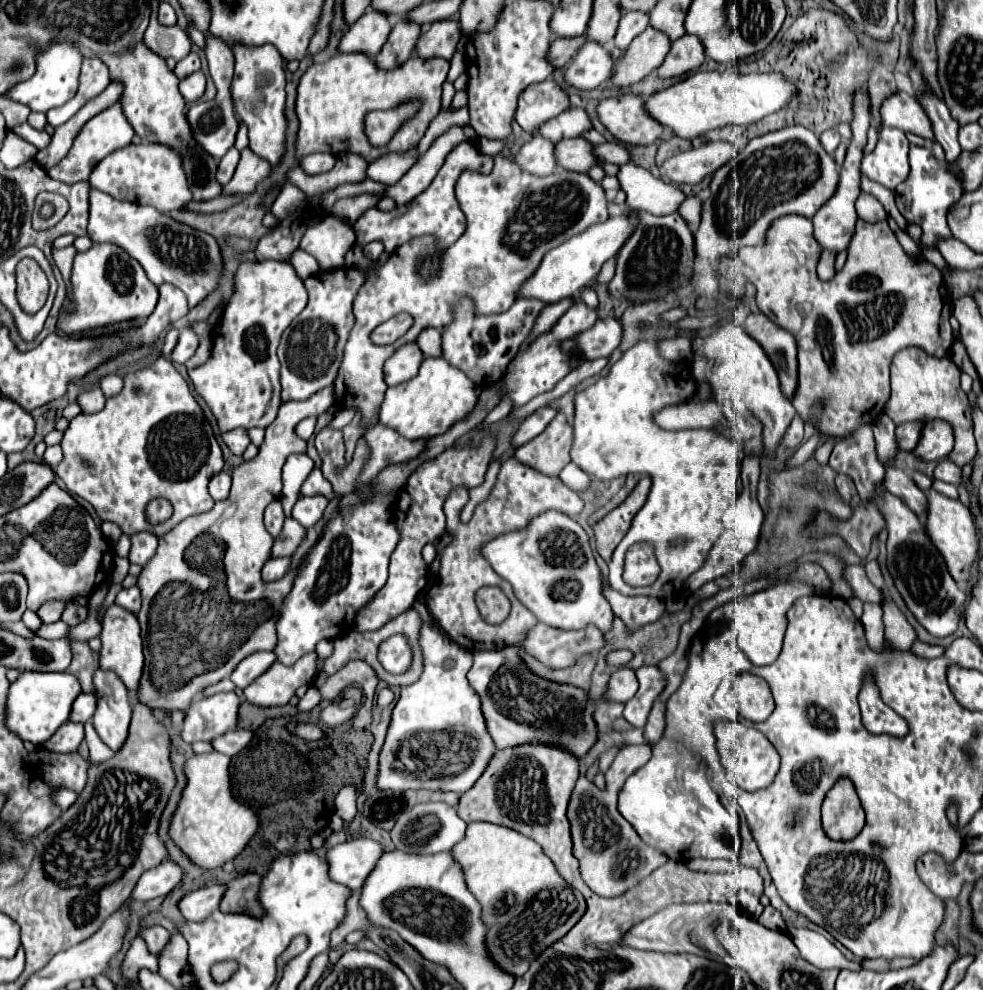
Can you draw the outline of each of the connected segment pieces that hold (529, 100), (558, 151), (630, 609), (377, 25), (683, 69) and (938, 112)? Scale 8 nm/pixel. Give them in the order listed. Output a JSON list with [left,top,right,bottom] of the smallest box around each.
[[515,80,571,134],[555,138,617,176],[603,578,665,630],[339,10,391,56],[657,34,707,78],[911,68,961,168]]

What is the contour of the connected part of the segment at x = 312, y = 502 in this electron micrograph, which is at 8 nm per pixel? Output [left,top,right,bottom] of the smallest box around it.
[293,496,329,528]

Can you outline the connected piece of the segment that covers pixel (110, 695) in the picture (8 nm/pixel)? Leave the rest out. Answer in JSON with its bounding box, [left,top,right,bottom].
[93,670,133,752]

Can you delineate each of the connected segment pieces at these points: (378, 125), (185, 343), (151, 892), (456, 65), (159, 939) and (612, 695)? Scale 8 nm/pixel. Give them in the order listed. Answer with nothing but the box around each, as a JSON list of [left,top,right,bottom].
[[365,102,419,146],[171,328,199,364],[131,860,185,902],[447,52,467,83],[139,926,171,956],[603,668,639,702]]

